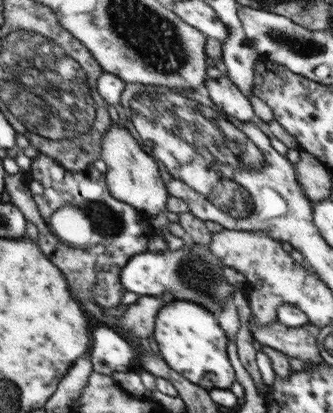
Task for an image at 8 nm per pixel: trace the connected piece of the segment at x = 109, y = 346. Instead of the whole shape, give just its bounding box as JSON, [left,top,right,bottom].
[90,327,135,376]

